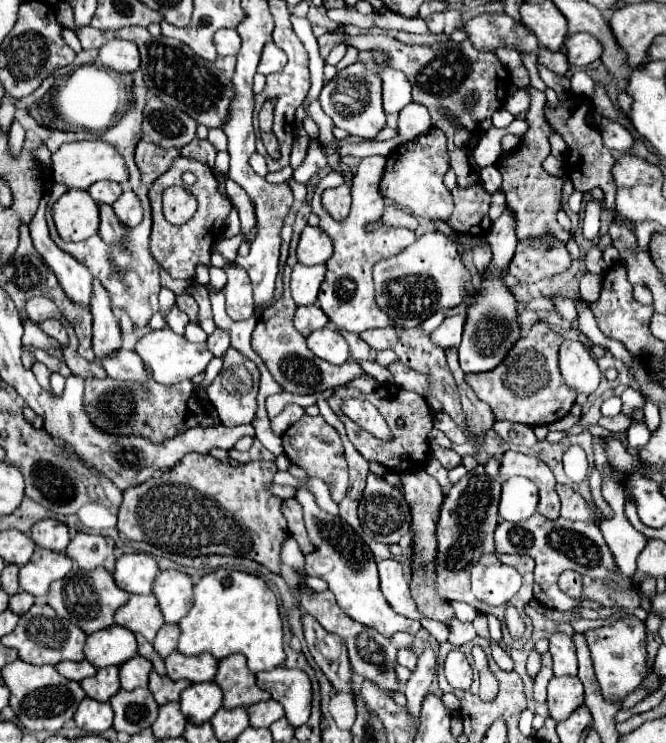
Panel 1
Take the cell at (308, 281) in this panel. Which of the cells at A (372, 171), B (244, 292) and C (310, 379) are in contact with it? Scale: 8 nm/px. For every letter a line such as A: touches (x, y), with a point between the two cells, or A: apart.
A: touches (320, 283)
B: apart
C: touches (290, 289)

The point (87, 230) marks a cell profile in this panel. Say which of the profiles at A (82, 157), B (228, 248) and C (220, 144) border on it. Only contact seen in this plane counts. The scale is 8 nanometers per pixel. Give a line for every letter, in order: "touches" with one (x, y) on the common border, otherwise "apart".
A: touches (78, 188)
B: apart
C: apart

